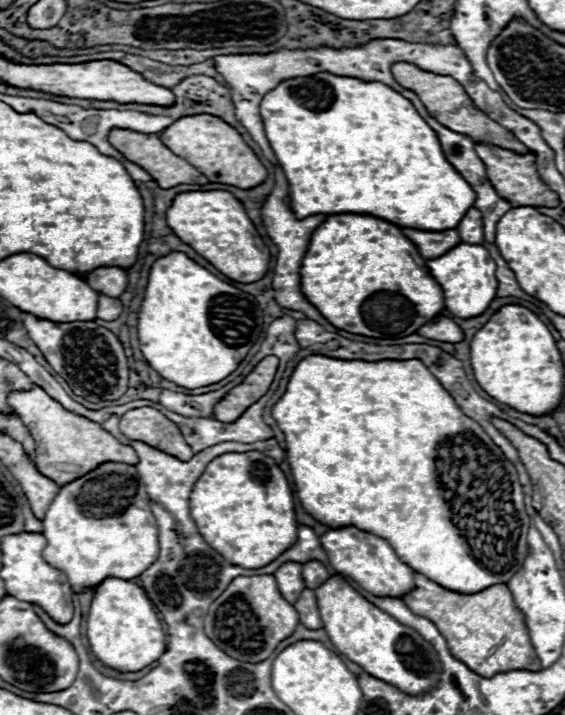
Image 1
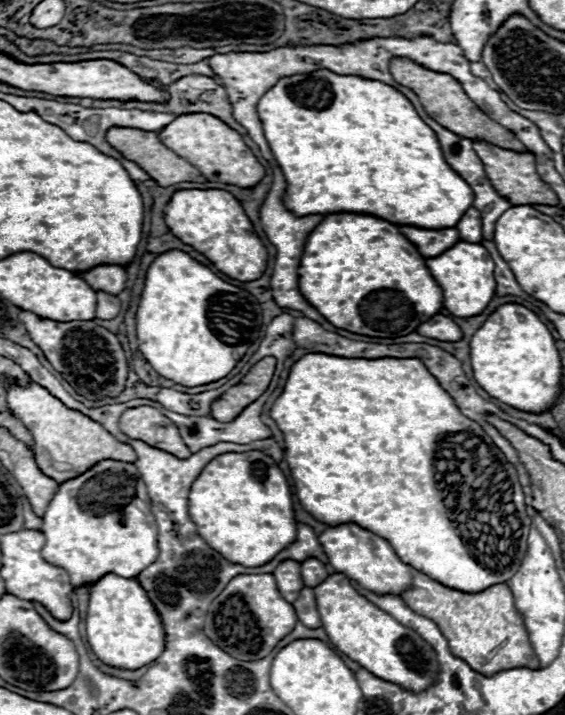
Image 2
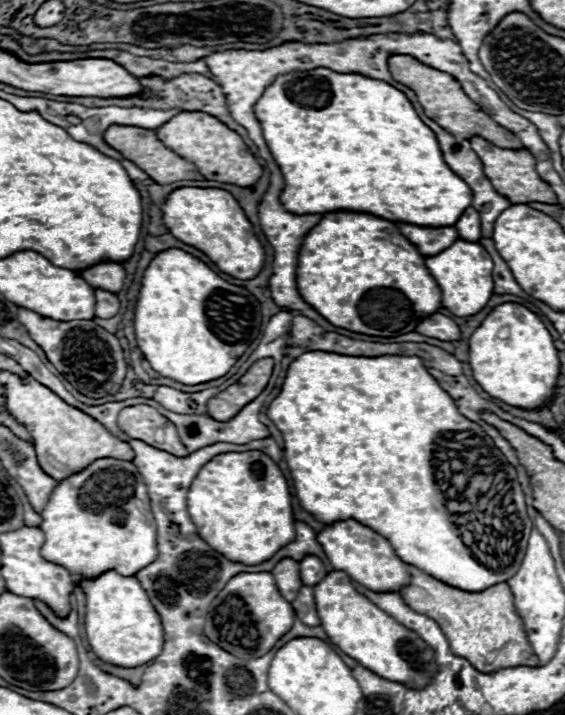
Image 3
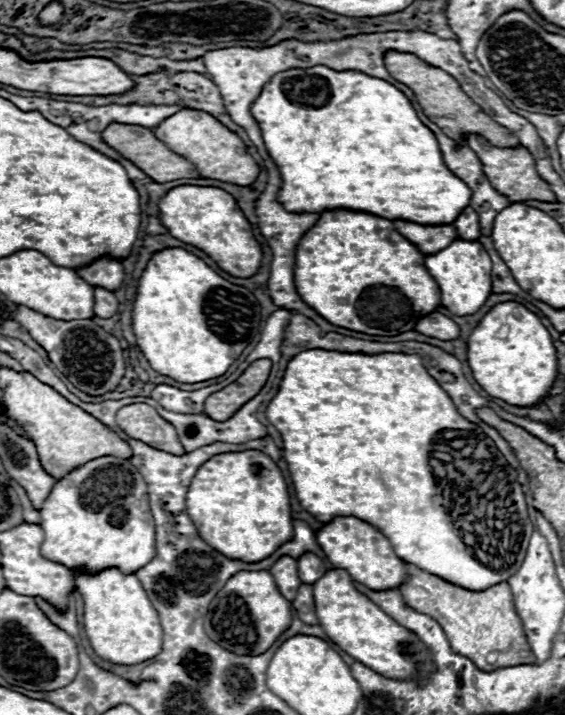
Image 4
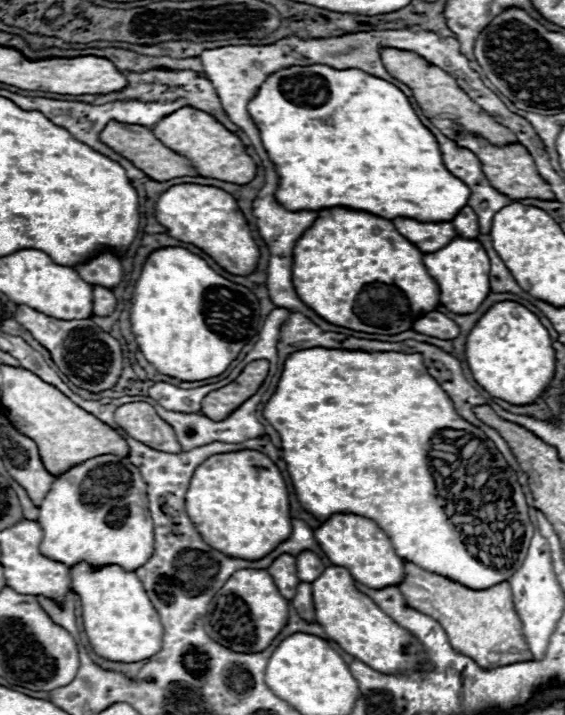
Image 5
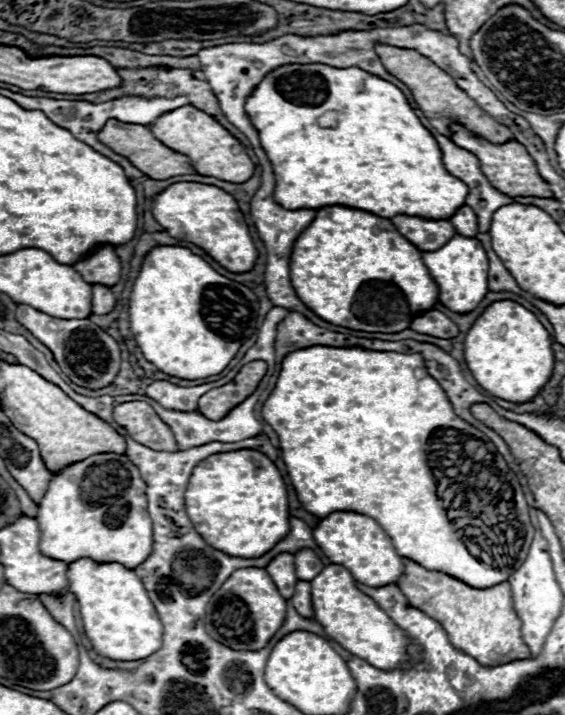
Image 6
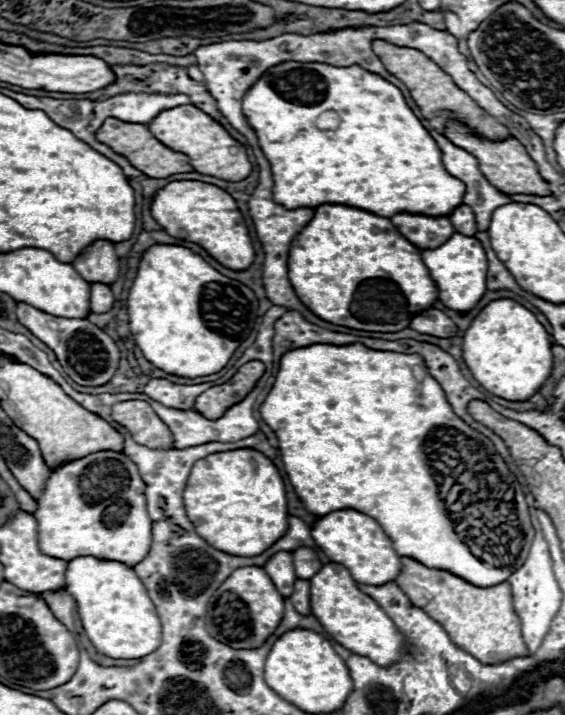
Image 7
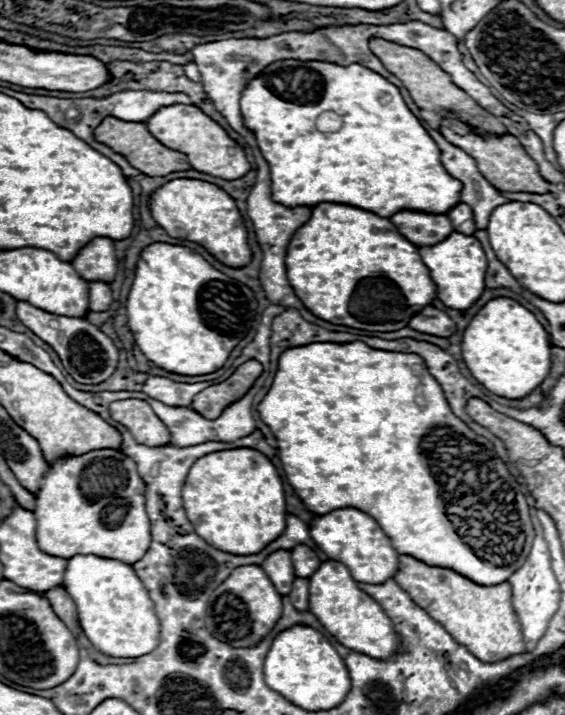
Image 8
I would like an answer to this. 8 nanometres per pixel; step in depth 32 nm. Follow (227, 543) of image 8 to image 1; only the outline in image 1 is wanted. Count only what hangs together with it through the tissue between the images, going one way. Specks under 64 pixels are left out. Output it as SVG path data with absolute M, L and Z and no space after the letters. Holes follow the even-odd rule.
M256 450L214 458L190 494L190 514L202 538L228 562L242 568L262 568L298 540L290 484L274 458Z

